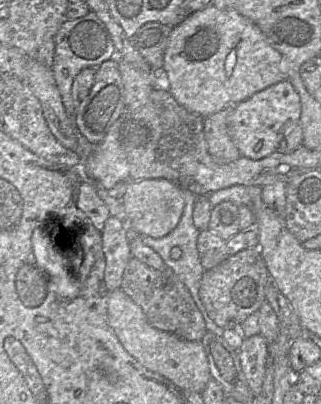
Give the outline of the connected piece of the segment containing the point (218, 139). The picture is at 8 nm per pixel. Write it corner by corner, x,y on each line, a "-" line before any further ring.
227,106
204,118
204,137
208,152
218,163
229,163
241,156
227,130
227,118
232,109
233,106

